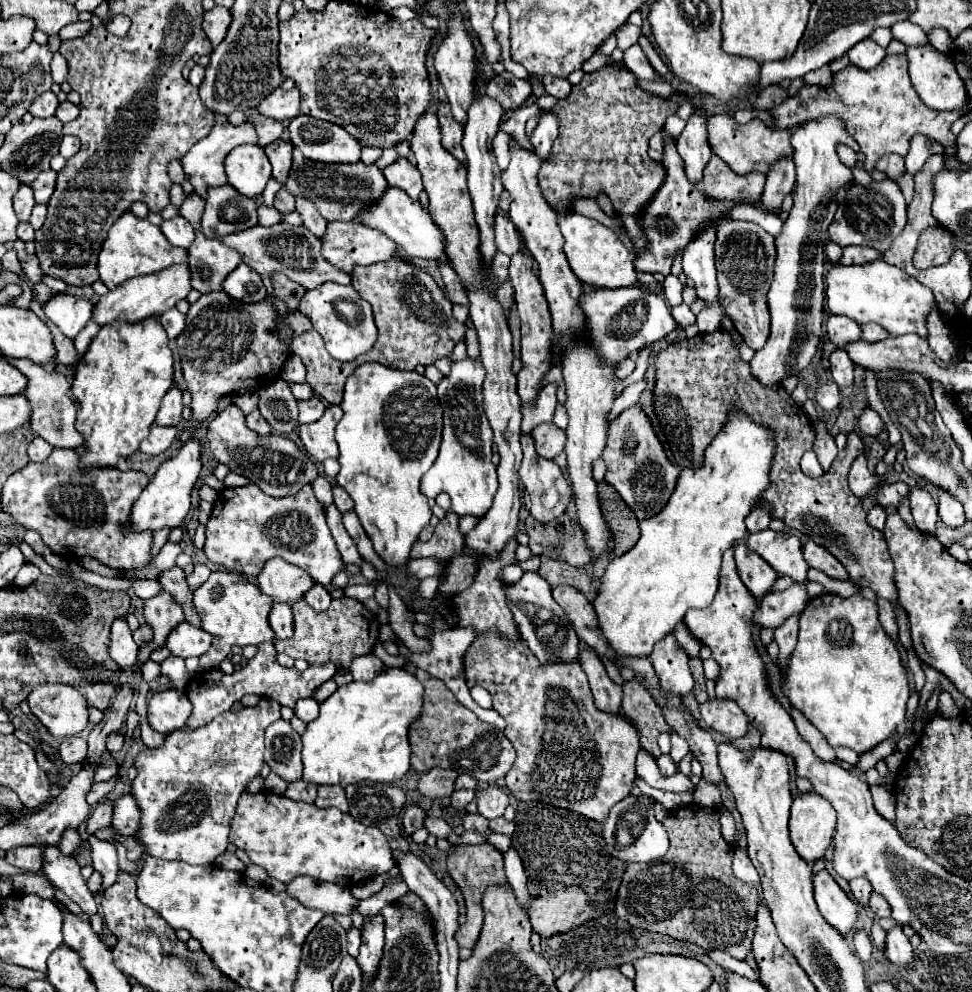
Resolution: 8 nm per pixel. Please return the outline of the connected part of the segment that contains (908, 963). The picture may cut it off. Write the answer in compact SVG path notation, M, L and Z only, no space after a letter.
M900 926L888 930L888 936L886 936L886 954L888 954L888 958L890 958L892 964L902 966L906 970L912 970L914 964L916 964L914 948L910 946L910 942L904 936L904 932L902 932Z

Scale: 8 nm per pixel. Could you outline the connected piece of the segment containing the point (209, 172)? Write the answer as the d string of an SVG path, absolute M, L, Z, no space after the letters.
M216 114L216 124L214 128L210 130L210 134L206 138L202 138L202 142L196 142L194 148L190 152L186 152L186 156L180 160L182 162L182 168L186 172L186 178L190 180L190 184L194 186L194 192L200 194L202 198L206 198L206 190L208 186L222 186L222 184L228 184L226 180L226 172L224 172L224 158L226 154L238 146L238 144L256 144L256 132L254 132L254 126L250 122L244 122L240 126L232 126L228 122L228 116L222 116L222 114Z

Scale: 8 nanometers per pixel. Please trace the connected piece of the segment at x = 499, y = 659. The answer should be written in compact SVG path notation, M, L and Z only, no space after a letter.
M484 634L470 644L464 668L468 686L478 684L486 688L492 694L494 710L506 720L504 734L516 748L516 762L506 774L506 788L512 796L518 800L540 800L602 822L608 810L630 794L632 780L636 778L640 732L624 714L602 712L594 706L587 676L579 662L540 664L524 642L512 644L498 638L498 634Z

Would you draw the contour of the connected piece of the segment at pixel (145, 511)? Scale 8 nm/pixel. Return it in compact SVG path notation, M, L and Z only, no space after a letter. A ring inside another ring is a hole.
M190 438L182 444L182 448L178 450L176 456L168 458L158 470L154 480L144 488L140 500L134 502L132 508L132 530L158 530L158 528L176 528L184 522L188 510L190 510L190 498L192 498L192 490L196 480L200 478L202 472L202 442L198 438Z

